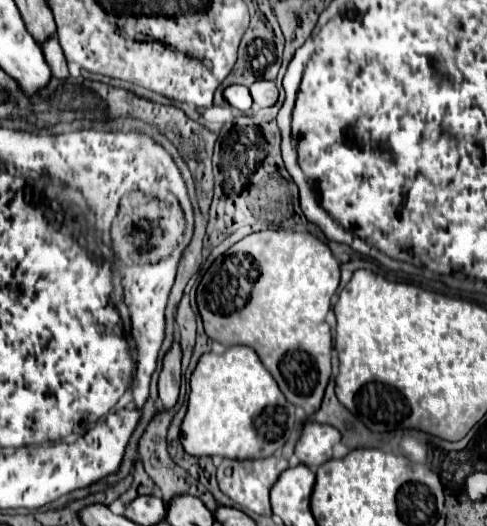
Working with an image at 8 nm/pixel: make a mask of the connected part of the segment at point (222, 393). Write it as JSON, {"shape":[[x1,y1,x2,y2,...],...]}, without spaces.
{"shape":[[229,347,225,353,201,355,189,379,191,393,187,413,181,423,181,445,193,457,219,455,227,459,263,459,281,451,291,433,295,431,295,407,283,397,271,373,263,367,251,347]]}

